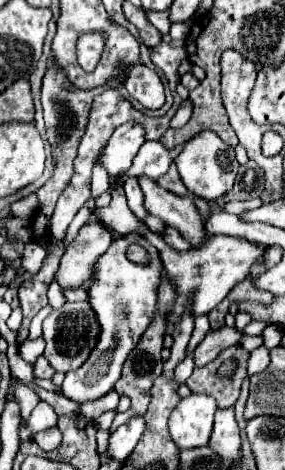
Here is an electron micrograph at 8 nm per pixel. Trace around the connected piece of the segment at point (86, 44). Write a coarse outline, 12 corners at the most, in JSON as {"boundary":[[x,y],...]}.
{"boundary":[[81,35],[77,59],[91,71],[103,51],[101,35]]}

